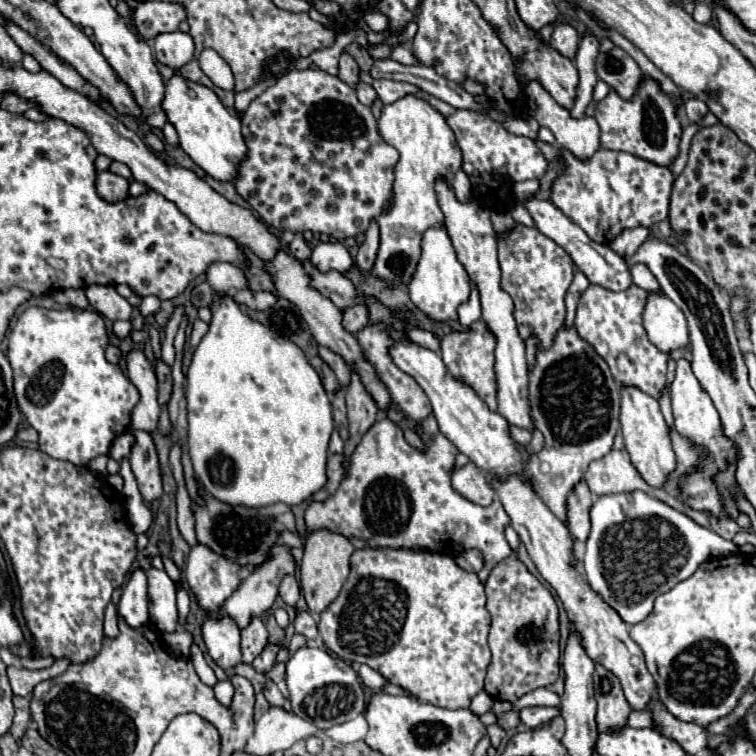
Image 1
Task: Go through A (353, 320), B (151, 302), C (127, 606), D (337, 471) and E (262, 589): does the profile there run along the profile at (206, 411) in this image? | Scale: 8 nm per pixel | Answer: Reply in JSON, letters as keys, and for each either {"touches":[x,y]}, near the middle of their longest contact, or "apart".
{"A":"apart","B":"apart","C":"apart","D":{"touches":[325,475]},"E":"apart"}

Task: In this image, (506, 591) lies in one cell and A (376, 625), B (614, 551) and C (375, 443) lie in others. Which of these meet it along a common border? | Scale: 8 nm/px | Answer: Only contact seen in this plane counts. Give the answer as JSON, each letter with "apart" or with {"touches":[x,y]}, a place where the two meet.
{"A":{"touches":[488,635]},"B":"apart","C":{"touches":[496,565]}}

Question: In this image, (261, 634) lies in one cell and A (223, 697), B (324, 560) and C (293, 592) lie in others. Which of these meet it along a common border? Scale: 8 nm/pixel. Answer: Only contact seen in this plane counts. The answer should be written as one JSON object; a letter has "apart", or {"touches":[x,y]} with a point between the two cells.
{"A":"apart","B":"apart","C":"apart"}

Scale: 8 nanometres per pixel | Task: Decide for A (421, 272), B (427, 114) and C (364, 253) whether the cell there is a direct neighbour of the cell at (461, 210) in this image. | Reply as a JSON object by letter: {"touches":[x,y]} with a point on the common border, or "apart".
{"A":{"touches":[456,255]},"B":{"touches":[438,198]},"C":"apart"}

